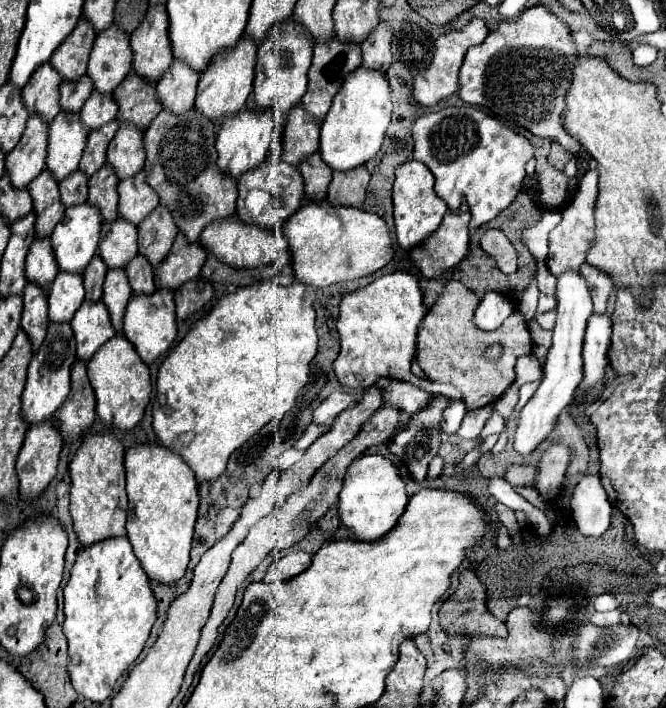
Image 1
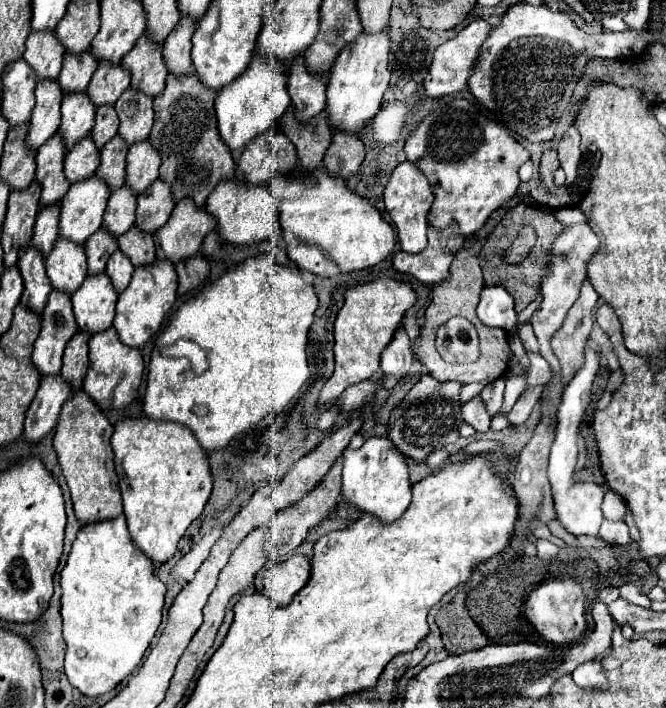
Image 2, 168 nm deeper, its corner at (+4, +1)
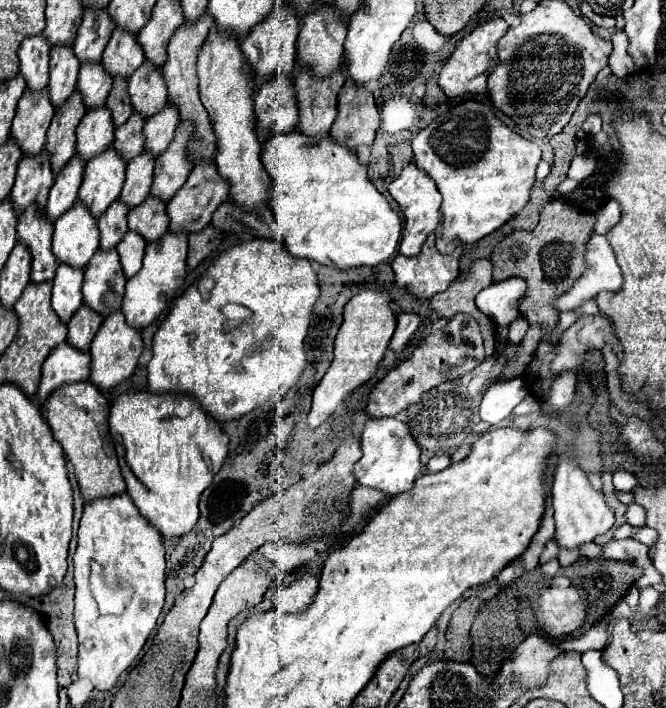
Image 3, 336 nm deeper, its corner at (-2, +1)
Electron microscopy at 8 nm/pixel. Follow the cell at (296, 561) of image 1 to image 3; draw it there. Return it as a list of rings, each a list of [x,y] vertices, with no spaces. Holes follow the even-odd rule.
[[[305,574],[295,584],[279,588],[275,592],[275,608],[281,612],[305,610],[317,592],[317,584],[319,584],[319,578],[315,574]]]

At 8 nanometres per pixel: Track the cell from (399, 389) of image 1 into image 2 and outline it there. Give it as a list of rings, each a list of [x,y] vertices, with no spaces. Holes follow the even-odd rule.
[[[399,326],[397,334],[393,336],[393,342],[389,342],[389,346],[385,346],[383,356],[381,356],[383,386],[387,390],[395,388],[399,384],[399,378],[405,378],[407,372],[411,370],[411,362],[413,362],[411,344],[405,334],[405,328]]]

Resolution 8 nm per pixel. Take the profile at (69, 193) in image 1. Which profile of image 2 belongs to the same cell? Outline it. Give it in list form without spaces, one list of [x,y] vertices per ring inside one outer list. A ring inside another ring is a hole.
[[[87,134],[85,138],[81,138],[77,146],[73,146],[73,150],[67,152],[65,176],[73,184],[77,180],[89,178],[91,172],[97,170],[97,166],[99,166],[99,150],[97,146],[93,146],[93,138],[89,138]]]

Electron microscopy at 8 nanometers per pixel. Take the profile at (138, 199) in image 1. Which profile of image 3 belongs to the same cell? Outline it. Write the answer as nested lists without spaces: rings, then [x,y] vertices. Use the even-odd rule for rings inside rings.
[[[165,106],[163,114],[157,114],[155,118],[151,118],[151,122],[145,122],[145,150],[149,150],[153,158],[159,158],[169,148],[175,138],[177,124],[179,118],[175,118],[175,110],[171,110],[171,106]]]

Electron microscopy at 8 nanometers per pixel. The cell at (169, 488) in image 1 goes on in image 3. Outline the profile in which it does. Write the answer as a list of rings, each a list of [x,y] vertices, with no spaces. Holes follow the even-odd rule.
[[[127,392],[123,396],[119,396],[113,406],[111,406],[111,414],[109,414],[109,432],[111,432],[111,438],[113,438],[113,444],[117,448],[117,452],[123,452],[121,456],[121,474],[127,482],[127,494],[131,496],[131,500],[135,502],[135,506],[139,508],[139,512],[143,514],[143,518],[147,522],[151,522],[151,526],[163,536],[163,538],[181,538],[185,536],[187,532],[191,532],[195,526],[197,526],[197,520],[199,520],[199,500],[201,500],[201,494],[207,490],[207,486],[211,486],[215,474],[221,470],[221,464],[227,456],[227,444],[229,444],[229,438],[227,434],[221,430],[221,426],[211,420],[195,400],[191,398],[185,398],[185,396],[153,396],[149,392]]]

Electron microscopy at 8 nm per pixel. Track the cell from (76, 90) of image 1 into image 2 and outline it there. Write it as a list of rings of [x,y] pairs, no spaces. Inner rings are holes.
[[[85,50],[85,54],[79,54],[77,58],[71,58],[71,54],[65,54],[63,70],[57,80],[63,92],[73,92],[73,90],[83,92],[95,70],[97,70],[97,58],[93,58],[89,50]]]

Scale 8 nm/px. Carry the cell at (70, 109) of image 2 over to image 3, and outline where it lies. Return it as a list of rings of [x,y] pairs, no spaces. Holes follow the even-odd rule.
[[[81,66],[79,78],[77,78],[77,90],[81,94],[81,100],[87,110],[103,108],[107,94],[111,90],[111,78],[103,74],[103,66]]]

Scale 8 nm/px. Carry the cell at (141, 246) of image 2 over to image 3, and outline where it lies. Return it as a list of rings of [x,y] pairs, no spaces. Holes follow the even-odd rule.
[[[151,196],[147,198],[147,202],[143,202],[143,206],[129,210],[127,220],[129,220],[129,230],[141,234],[147,244],[161,240],[161,236],[167,232],[165,204]]]

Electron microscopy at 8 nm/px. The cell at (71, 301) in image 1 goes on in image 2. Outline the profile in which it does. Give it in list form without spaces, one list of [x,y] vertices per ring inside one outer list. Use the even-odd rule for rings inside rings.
[[[57,238],[53,250],[45,258],[47,276],[55,290],[73,294],[85,280],[85,248],[71,246],[65,238]]]

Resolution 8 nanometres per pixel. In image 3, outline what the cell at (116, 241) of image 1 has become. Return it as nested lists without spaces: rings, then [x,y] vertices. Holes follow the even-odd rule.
[[[149,152],[139,154],[137,158],[131,160],[131,164],[127,164],[127,180],[119,196],[123,204],[127,204],[129,208],[135,208],[147,198],[151,180],[153,180],[153,166],[155,166],[155,160],[151,158]]]

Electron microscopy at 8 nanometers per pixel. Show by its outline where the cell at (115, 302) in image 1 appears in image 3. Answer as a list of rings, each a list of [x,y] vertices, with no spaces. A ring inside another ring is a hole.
[[[129,230],[123,238],[123,242],[119,242],[119,246],[115,250],[119,252],[119,260],[121,260],[125,276],[133,278],[139,272],[139,266],[143,260],[143,252],[145,252],[143,240],[139,238],[139,234]]]

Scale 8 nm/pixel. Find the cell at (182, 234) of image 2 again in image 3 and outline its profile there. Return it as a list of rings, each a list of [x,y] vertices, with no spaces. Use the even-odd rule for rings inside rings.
[[[215,164],[213,166],[197,166],[195,170],[191,170],[191,174],[189,174],[187,182],[183,184],[183,188],[167,204],[169,232],[189,236],[193,232],[203,230],[211,222],[213,212],[225,202],[225,198],[229,198],[229,186],[227,186],[225,180],[219,178]]]

